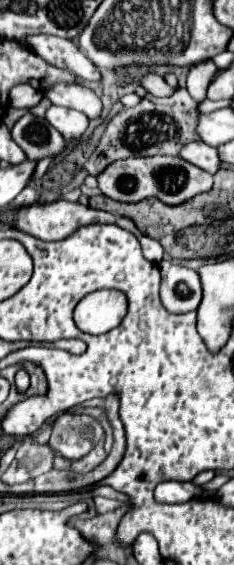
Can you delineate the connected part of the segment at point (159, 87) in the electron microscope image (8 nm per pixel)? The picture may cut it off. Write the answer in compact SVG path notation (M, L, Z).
M148 74L148 76L142 80L142 86L144 86L148 92L152 92L154 96L170 96L170 94L174 92L160 76L152 76L152 74Z

